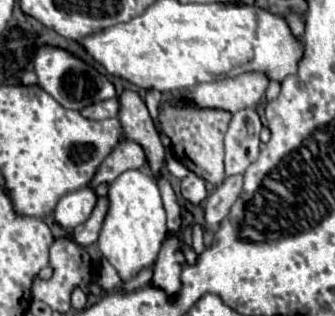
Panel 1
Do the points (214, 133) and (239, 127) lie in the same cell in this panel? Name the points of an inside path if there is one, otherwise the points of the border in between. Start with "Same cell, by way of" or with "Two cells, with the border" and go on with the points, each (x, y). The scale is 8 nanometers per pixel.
Two cells, with the border (227, 176), (224, 164), (225, 150), (223, 141), (229, 123), (231, 122), (232, 114)

